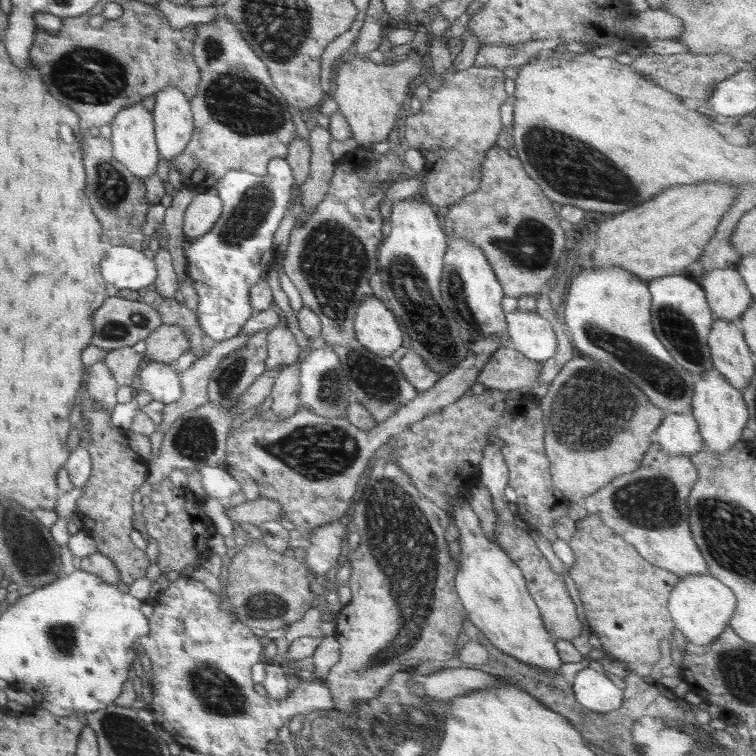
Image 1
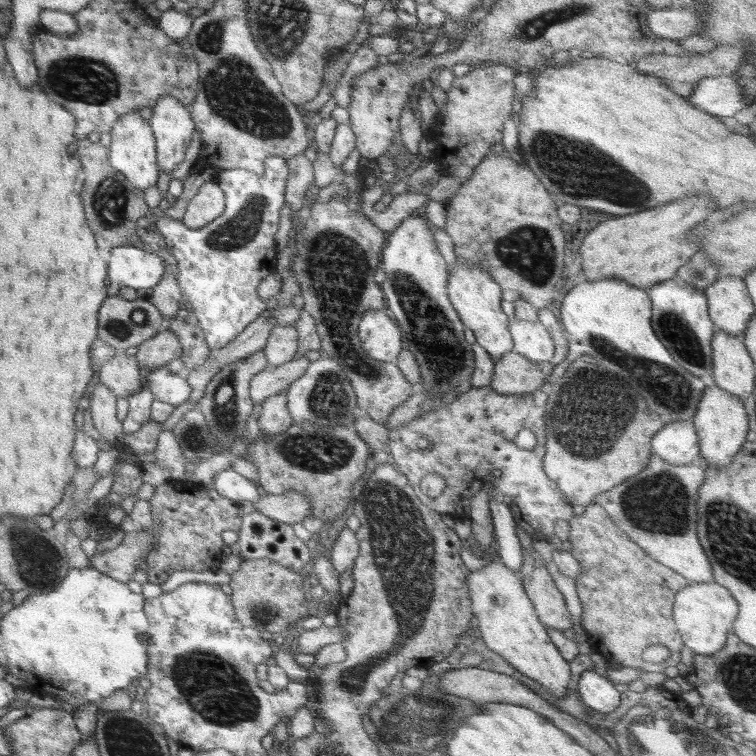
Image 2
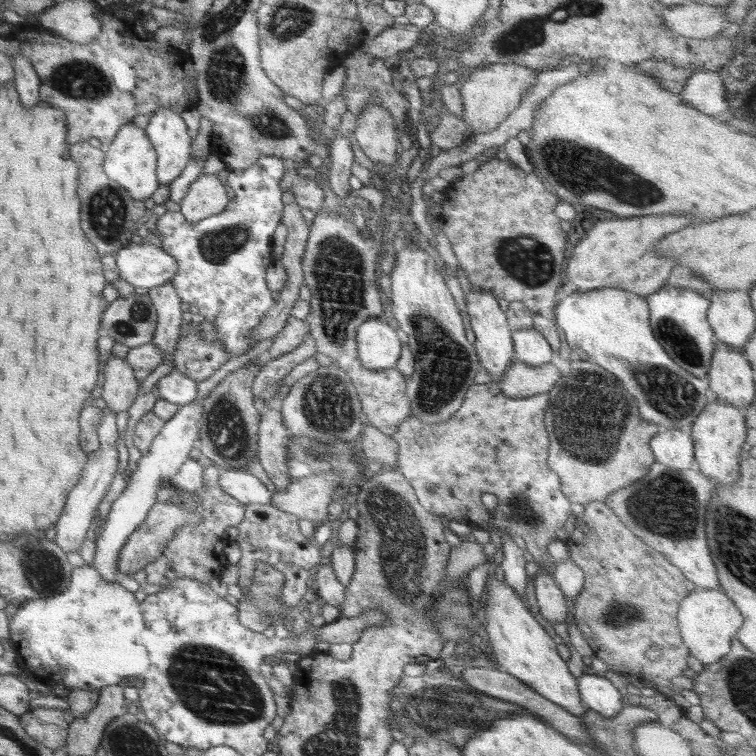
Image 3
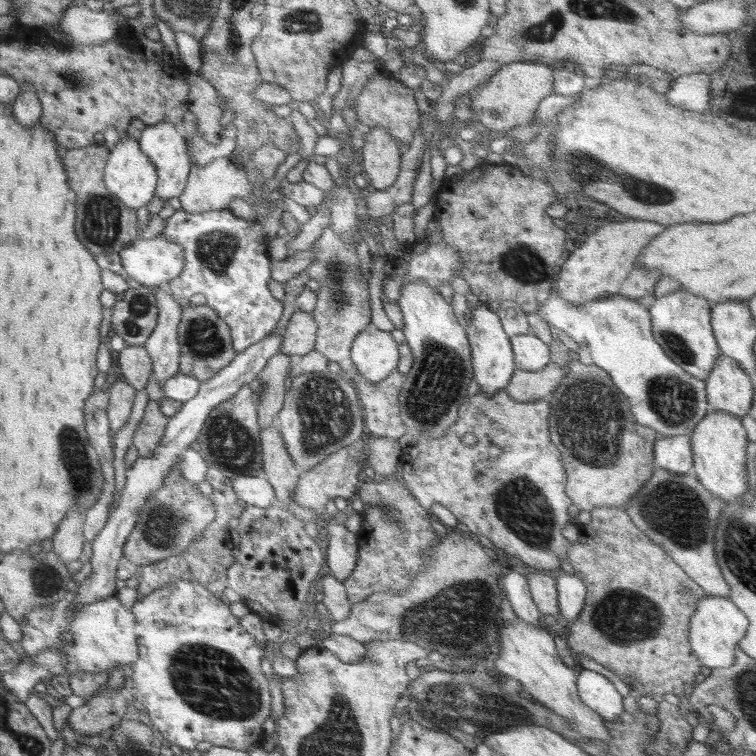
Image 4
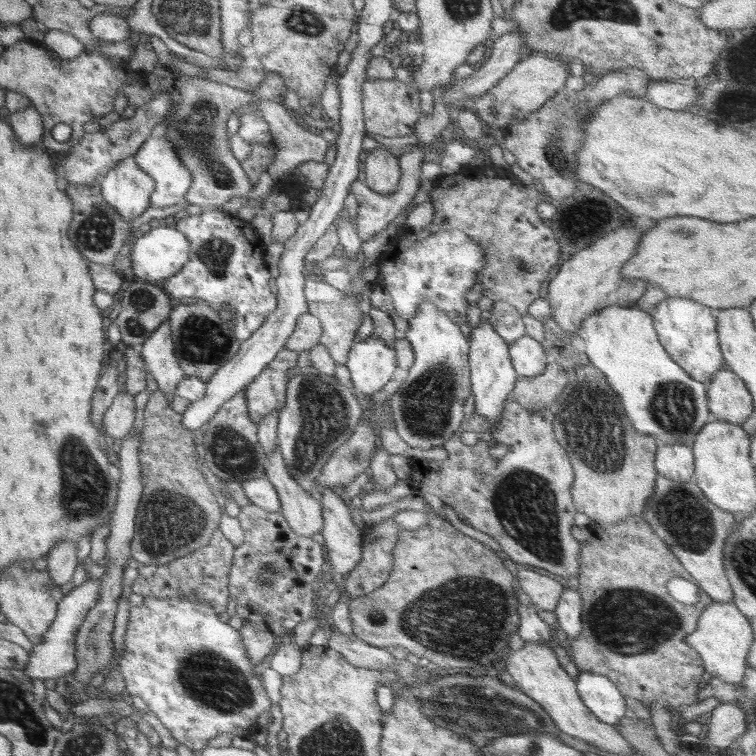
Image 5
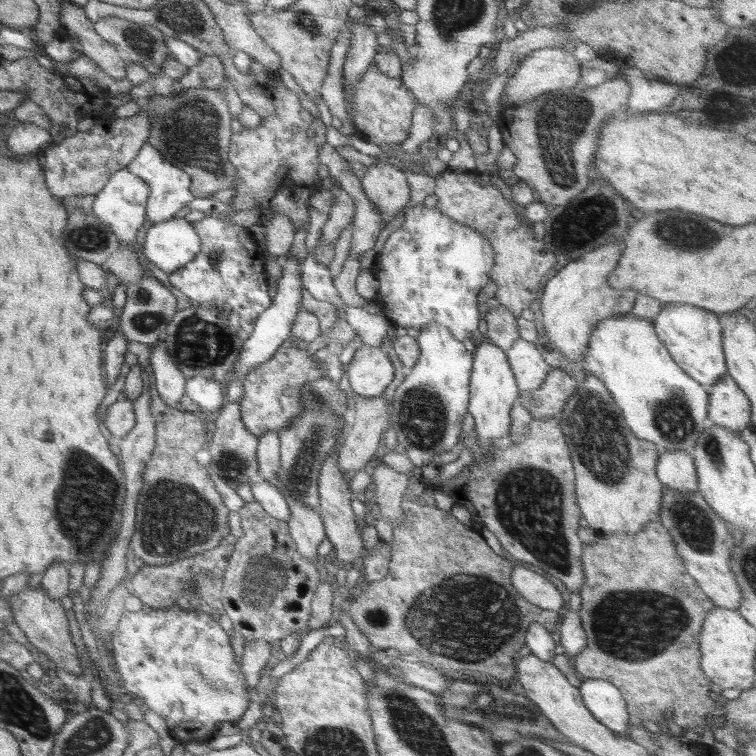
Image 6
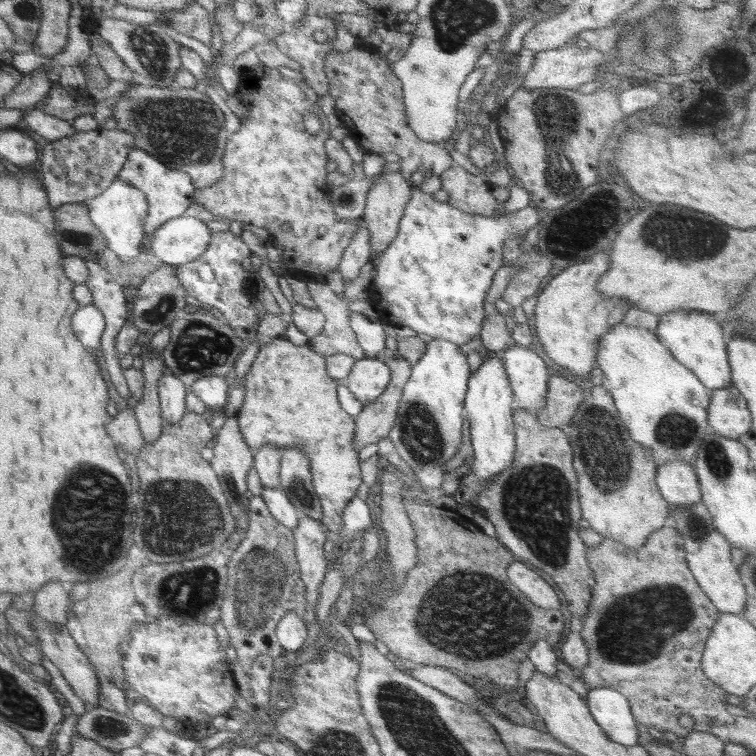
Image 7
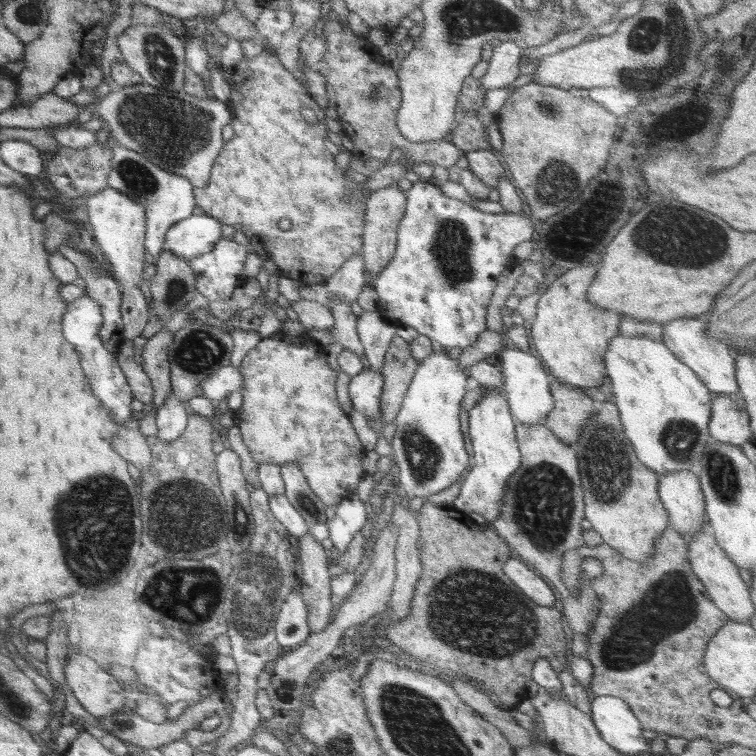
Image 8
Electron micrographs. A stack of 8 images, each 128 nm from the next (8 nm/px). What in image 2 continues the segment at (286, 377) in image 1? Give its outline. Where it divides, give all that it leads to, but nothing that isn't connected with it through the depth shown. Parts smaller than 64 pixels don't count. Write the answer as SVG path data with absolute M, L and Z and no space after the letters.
M284 389L274 393L261 404L262 412L257 419L260 434L276 436L294 424L287 409L287 402L287 389Z

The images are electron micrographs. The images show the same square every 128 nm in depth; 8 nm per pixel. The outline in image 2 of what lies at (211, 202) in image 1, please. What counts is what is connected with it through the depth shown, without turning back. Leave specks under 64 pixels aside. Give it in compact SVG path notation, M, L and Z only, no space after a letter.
M216 181L204 183L190 199L183 223L191 230L198 230L218 218L225 209L225 194Z

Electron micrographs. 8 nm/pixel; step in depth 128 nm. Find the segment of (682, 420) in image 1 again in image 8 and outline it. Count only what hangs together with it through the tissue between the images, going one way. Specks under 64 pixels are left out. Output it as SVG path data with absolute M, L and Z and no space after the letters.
M679 470L661 475L658 483L658 492L669 521L674 523L674 529L683 536L686 537L692 533L698 533L697 530L707 524L705 498L697 472Z

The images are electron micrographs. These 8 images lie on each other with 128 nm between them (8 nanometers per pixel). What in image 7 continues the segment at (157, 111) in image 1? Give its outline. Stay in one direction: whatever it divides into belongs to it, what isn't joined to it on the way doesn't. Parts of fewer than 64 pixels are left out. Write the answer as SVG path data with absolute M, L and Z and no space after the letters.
M142 149L129 150L126 162L118 172L117 178L139 188L146 195L148 210L143 227L146 238L150 241L159 226L170 219L184 215L188 206L194 202L195 188L191 176L185 172L164 166L161 162L158 162L157 158L154 158L154 155L148 154Z

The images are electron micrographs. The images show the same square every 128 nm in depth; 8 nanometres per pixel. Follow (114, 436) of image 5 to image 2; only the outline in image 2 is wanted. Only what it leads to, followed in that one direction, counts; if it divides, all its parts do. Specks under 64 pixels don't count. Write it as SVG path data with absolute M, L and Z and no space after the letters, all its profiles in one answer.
M117 350L96 374L95 381L100 381L104 386L108 386L118 399L128 398L137 392L141 388L142 377L143 374L138 368L135 355L129 355L124 350Z

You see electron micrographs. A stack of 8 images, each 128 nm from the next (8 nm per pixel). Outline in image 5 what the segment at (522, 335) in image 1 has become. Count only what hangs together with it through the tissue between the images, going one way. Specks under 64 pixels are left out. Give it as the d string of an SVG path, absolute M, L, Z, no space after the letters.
M524 335L509 344L509 355L519 378L540 376L547 368L546 353L541 341L534 340L531 336Z

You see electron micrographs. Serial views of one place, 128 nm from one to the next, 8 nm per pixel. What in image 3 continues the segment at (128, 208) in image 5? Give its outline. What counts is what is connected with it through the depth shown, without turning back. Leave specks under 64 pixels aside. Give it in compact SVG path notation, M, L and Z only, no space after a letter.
M134 123L121 126L108 151L105 153L103 169L106 176L111 181L117 182L120 187L129 194L134 200L145 200L152 196L158 188L159 180L157 177L157 154L152 146L150 139L146 136L146 131Z

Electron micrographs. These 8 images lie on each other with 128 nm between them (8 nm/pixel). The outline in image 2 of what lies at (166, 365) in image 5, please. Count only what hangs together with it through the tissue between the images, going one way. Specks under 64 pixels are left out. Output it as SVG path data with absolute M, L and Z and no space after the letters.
M171 271L164 274L162 280L152 287L152 295L148 298L149 302L160 312L165 326L176 317L176 312L180 310L181 299L183 299L182 292Z

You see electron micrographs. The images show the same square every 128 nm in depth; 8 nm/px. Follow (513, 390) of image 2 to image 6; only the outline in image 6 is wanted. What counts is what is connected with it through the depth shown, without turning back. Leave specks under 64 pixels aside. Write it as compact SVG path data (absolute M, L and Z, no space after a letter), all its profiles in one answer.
M552 368L544 384L536 390L519 391L518 401L526 407L531 400L540 400L541 406L531 412L544 422L556 417L564 408L566 401L574 395L577 385L578 382L572 378L568 368Z

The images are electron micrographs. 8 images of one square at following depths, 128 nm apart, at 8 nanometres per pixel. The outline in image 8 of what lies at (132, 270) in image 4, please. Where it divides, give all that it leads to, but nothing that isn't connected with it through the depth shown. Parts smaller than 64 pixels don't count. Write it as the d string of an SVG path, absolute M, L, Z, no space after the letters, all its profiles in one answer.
M192 213L188 218L170 226L164 240L164 251L190 260L211 252L222 238L222 223L217 218Z

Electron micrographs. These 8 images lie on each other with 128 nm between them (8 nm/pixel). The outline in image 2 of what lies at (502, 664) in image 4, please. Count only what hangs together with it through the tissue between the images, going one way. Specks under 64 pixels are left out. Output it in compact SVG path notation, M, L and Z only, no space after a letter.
M492 557L492 560L484 567L471 572L466 577L465 583L471 602L471 611L478 618L477 628L480 630L480 636L483 638L486 646L503 656L504 660L507 660L516 670L528 678L539 682L542 689L544 688L556 698L562 698L566 694L567 684L570 682L569 662L562 658L560 651L550 640L547 628L539 621L532 601L524 590L518 572L507 567L501 562L500 558Z

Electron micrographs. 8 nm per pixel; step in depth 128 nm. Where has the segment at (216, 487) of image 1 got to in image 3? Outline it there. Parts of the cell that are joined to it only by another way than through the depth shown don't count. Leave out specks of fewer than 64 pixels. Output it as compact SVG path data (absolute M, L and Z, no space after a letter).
M232 467L218 474L217 484L226 494L244 505L271 503L271 498L275 494L252 473L247 470L234 470Z

